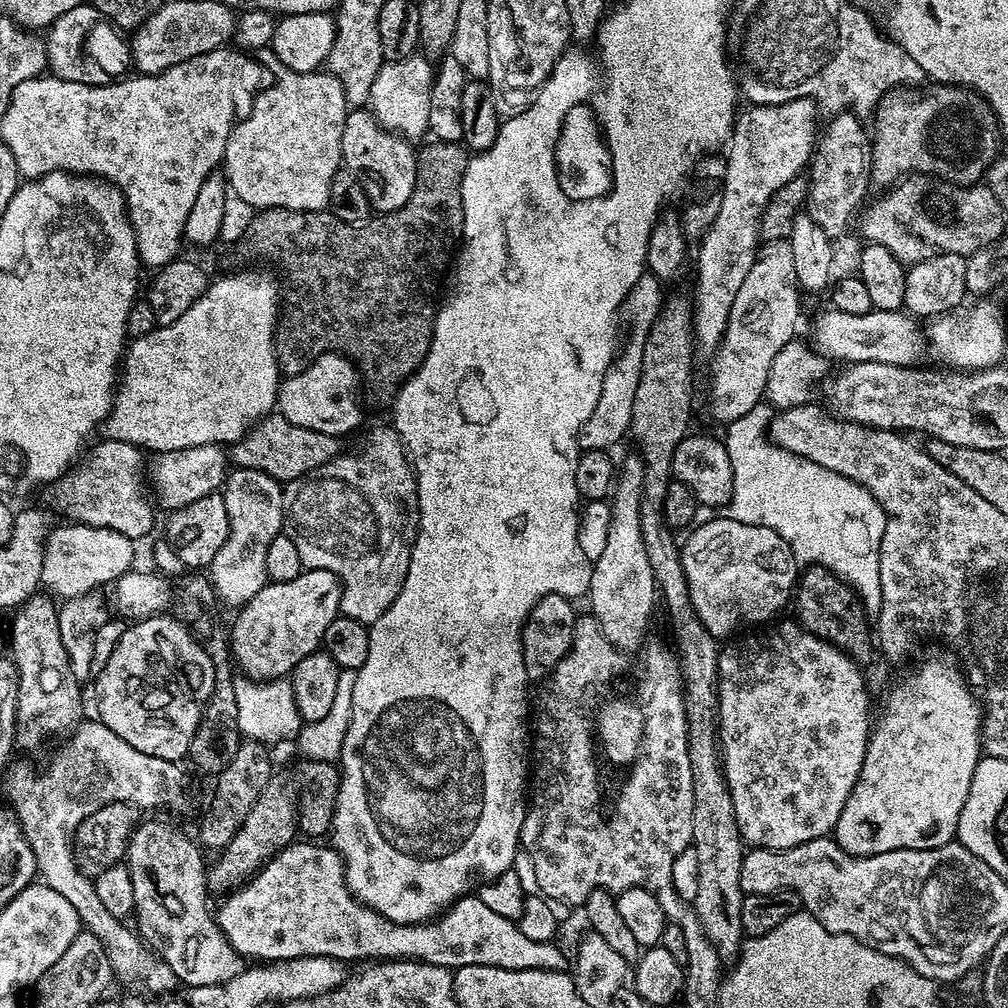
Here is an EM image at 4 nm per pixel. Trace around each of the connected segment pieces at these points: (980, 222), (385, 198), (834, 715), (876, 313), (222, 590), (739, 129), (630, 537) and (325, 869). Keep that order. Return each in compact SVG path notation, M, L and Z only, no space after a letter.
M912 174L897 188L890 189L885 196L870 204L858 216L860 232L865 236L863 239L886 246L886 250L905 266L942 254L967 258L973 252L992 246L988 244L995 245L1004 232L1005 209L1000 207L1000 201L994 198L991 190L980 182L961 186L927 174Z
M356 106L349 111L342 126L342 164L356 173L377 213L393 212L406 206L410 194L414 194L416 154L417 149L409 141L380 125L367 107Z
M791 622L792 624L780 624L777 628L768 628L765 632L760 632L757 636L748 636L745 640L733 639L733 644L726 643L719 649L720 657L717 662L717 698L719 700L719 755L722 757L722 765L725 782L728 784L730 798L733 799L734 814L737 818L737 826L740 828L741 838L743 843L748 846L755 846L757 848L793 848L794 846L802 846L802 842L810 842L817 840L823 836L828 836L833 831L838 822L838 818L842 814L842 806L846 806L846 798L850 798L850 794L854 790L854 786L860 777L862 770L862 762L866 758L866 750L868 749L868 738L870 735L870 720L868 724L868 695L870 689L866 683L865 673L860 672L860 668L843 652L843 647L837 646L831 640L823 640L820 636L816 636L813 632L808 632L806 629L800 627L799 623Z
M833 308L826 309L827 311L822 313L814 322L814 328L812 330L812 345L814 349L821 355L827 357L829 360L836 362L836 360L844 360L840 362L856 363L858 361L872 361L872 362L886 362L887 365L902 365L904 367L913 367L918 361L916 361L924 352L924 340L926 344L926 338L922 336L921 330L918 328L918 323L911 315L908 315L905 311L882 311L880 309L872 309L864 315L856 314L844 314Z
M233 467L222 489L228 515L228 537L210 565L215 593L242 606L269 583L266 550L286 524L286 492L281 481L262 470Z
M796 99L792 100L790 103L780 103L780 104L766 104L766 105L753 105L750 108L751 111L744 111L744 109L737 115L737 120L733 124L732 135L729 139L726 151L728 151L728 156L725 157L725 170L722 177L722 182L752 182L756 180L756 184L781 184L783 188L786 188L790 183L791 179L807 164L811 161L811 156L815 151L816 145L816 124L814 122L815 116L818 116L818 109L812 100L808 99Z
M639 455L619 461L614 491L610 497L612 517L608 520L608 537L600 557L595 557L587 599L592 599L591 615L600 623L610 643L622 652L636 654L646 643L644 635L652 620L652 611L658 608L658 589L655 572L647 558L642 536L640 507L643 502L644 462Z
M293 842L287 847L284 847L276 853L272 859L268 860L266 864L254 876L250 878L250 886L246 886L246 890L237 887L234 890L234 914L226 914L226 922L219 922L221 930L224 932L226 938L232 944L233 948L245 958L251 958L256 962L271 962L274 960L293 960L294 958L302 958L303 956L330 956L330 946L336 940L336 900L338 896L334 896L334 884L332 884L332 862L334 862L334 878L338 880L338 886L342 890L346 890L348 886L342 886L344 880L344 862L338 862L338 857L341 856L339 852L334 853L334 860L330 854L330 846L320 845L320 842L306 842L310 844L300 844L300 842Z

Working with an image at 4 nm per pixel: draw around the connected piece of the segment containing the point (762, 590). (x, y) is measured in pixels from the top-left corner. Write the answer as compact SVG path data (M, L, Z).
M725 516L725 518L714 518L702 523L698 528L693 527L689 531L689 538L685 540L682 549L679 549L678 555L681 558L681 564L683 566L683 572L687 580L687 586L689 588L689 597L691 598L691 604L702 624L711 632L711 634L717 638L723 638L735 635L736 630L740 630L746 626L752 626L758 624L770 617L772 617L778 610L782 609L784 604L791 599L793 595L795 585L798 580L798 562L789 548L789 544L782 539L780 535L773 529L762 526L754 526L750 523L738 522L731 516Z

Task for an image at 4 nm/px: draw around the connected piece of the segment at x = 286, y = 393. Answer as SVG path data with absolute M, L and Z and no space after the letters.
M327 352L310 366L306 366L306 370L302 370L297 376L287 377L281 383L278 412L294 426L306 426L306 430L344 438L347 437L347 432L352 432L359 426L360 419L364 416L360 409L360 388L362 389L362 377L356 365L347 356L341 356L338 352Z

